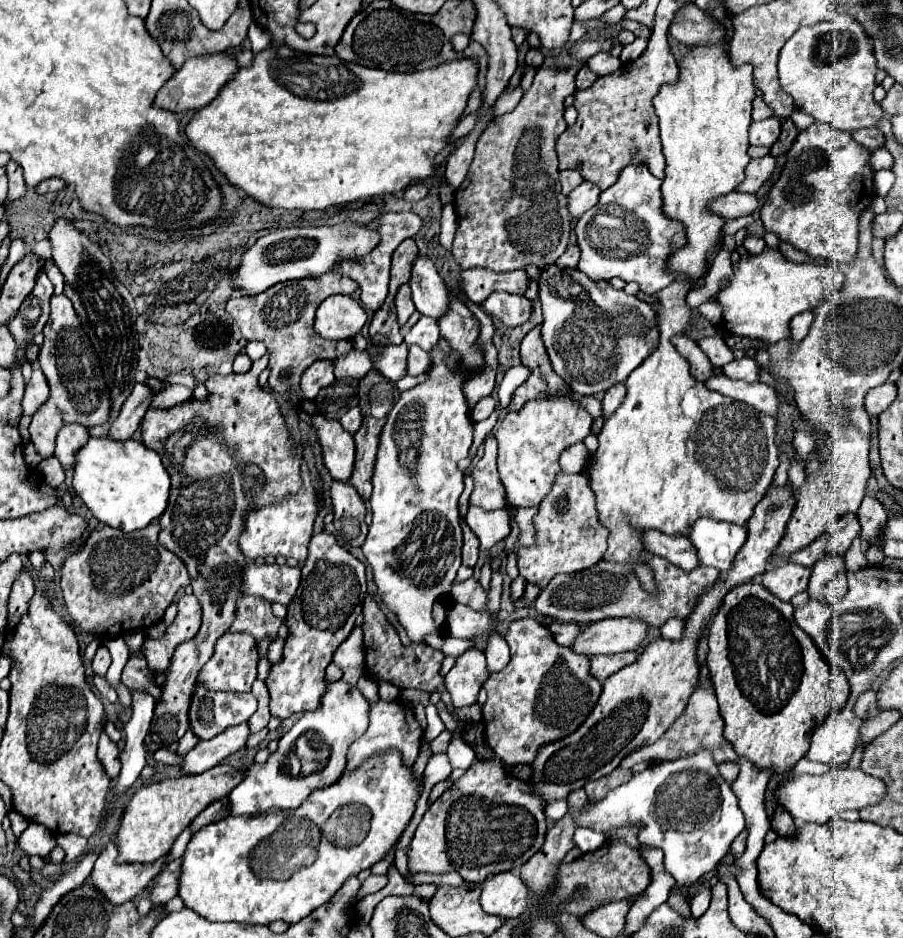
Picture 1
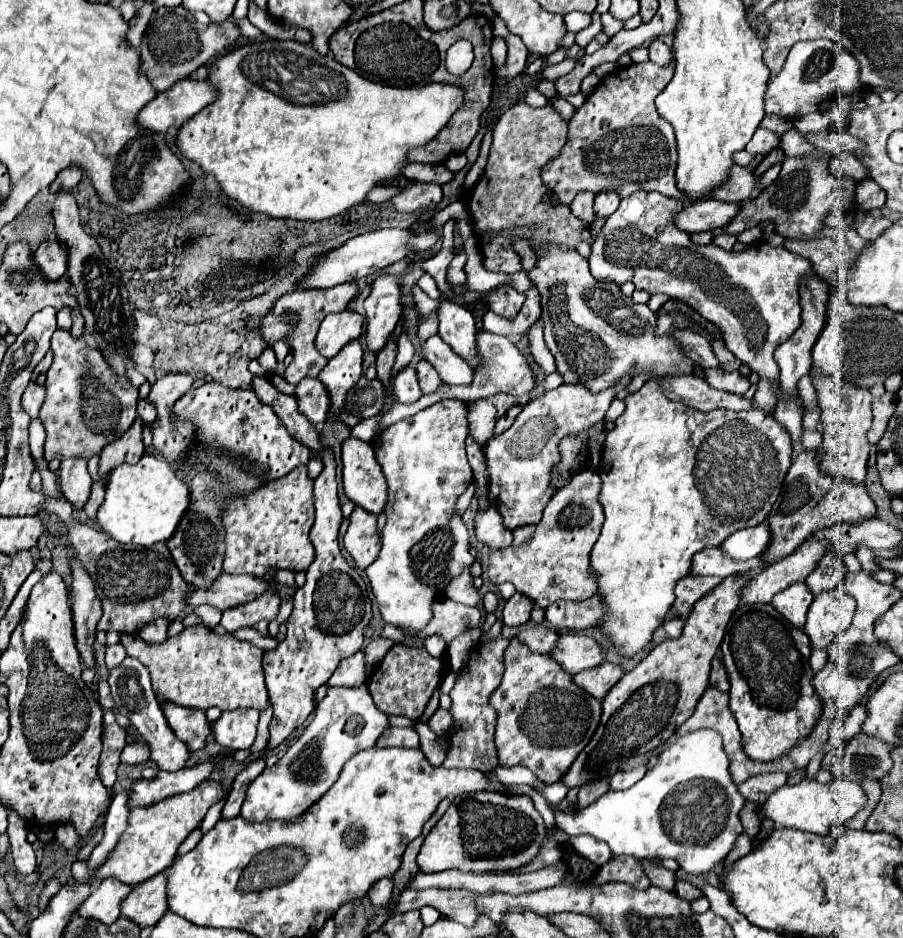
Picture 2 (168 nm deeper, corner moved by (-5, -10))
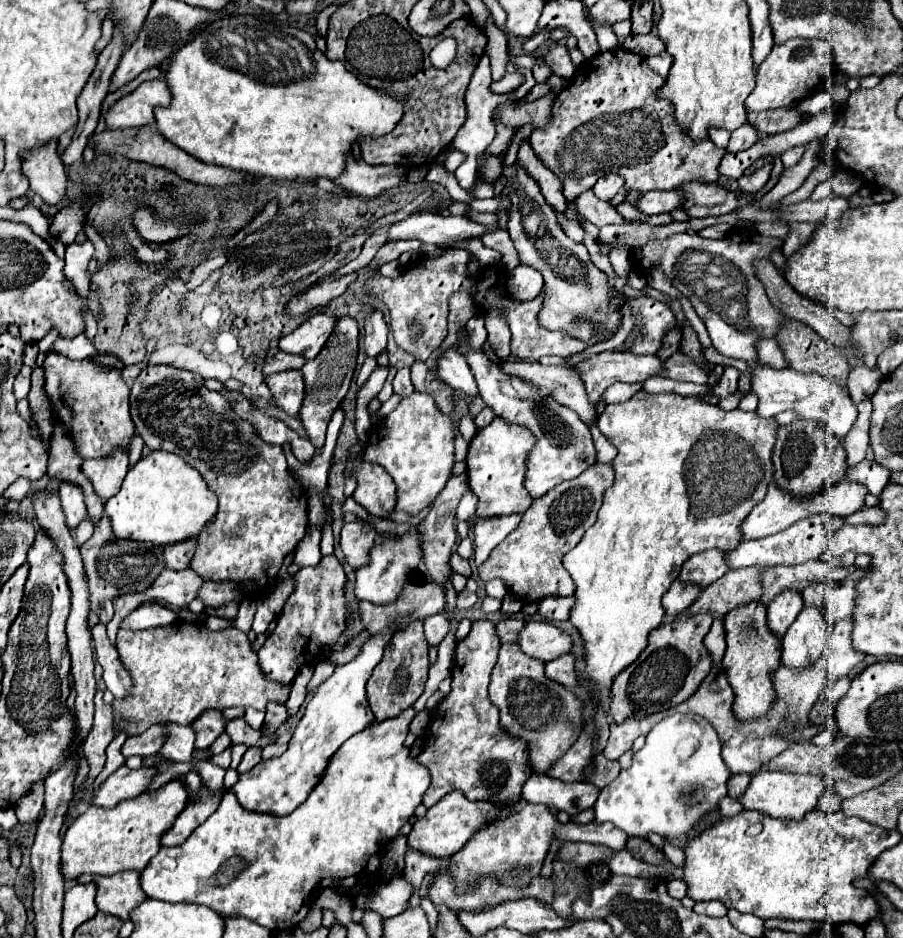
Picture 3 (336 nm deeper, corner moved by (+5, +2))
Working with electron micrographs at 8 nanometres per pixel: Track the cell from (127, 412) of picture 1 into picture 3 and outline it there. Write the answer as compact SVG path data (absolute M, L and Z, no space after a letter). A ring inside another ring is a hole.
M116 447L100 459L84 460L82 471L92 481L96 495L100 499L110 499L120 489L128 471L128 447Z

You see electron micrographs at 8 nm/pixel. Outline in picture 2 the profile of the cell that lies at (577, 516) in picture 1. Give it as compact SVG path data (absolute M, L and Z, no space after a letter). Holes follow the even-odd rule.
M592 469L574 475L570 483L556 491L556 495L548 501L542 521L536 525L536 531L526 545L490 553L488 579L496 585L510 581L518 593L526 595L542 609L550 607L550 603L560 599L566 601L590 599L598 587L592 575L588 573L590 551L604 523L604 511L602 505L598 503L600 487L602 479Z

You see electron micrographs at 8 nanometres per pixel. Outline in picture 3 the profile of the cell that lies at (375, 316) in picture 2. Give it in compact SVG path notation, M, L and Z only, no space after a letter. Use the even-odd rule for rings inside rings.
M374 309L366 321L364 321L364 347L366 347L366 355L376 357L378 353L386 351L386 337L388 337L388 327L384 321L384 315L380 309Z

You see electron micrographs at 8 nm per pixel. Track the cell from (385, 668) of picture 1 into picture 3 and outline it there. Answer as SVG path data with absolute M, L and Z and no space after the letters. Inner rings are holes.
M412 623L412 627L406 627L404 631L396 631L396 635L392 635L390 643L384 649L384 659L376 665L372 677L366 683L368 701L376 715L376 721L400 715L422 695L428 677L428 665L428 643L422 631L422 623Z

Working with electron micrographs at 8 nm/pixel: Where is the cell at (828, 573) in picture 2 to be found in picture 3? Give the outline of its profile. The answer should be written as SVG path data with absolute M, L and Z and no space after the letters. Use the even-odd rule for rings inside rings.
M810 583L802 591L802 599L806 605L822 605L824 603L824 583Z

